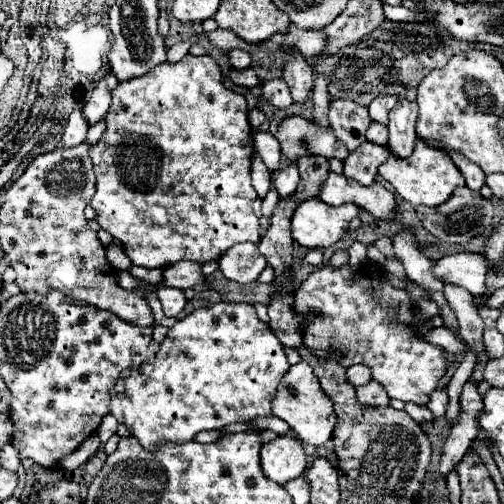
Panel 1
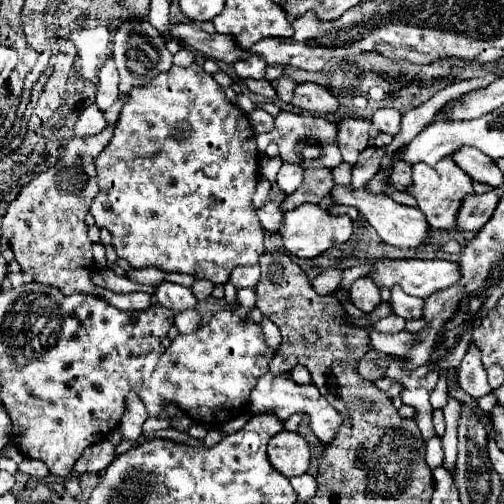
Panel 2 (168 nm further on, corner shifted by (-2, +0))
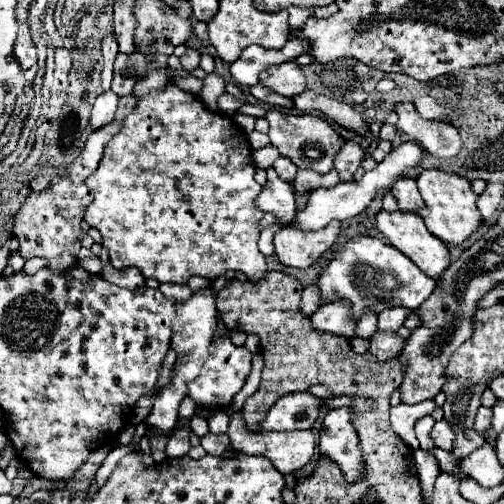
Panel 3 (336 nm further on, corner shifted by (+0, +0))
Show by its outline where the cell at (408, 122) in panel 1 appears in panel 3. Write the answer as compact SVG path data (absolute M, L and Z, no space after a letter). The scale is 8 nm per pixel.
M399 178L393 184L391 194L395 196L401 212L415 212L417 214L421 210L421 206L425 206L425 202L417 190L417 182L411 178Z

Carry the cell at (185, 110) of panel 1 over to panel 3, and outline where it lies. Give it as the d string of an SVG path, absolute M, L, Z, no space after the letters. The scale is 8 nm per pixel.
M169 82L165 86L165 90L153 90L147 96L143 96L137 104L137 108L125 118L121 130L117 136L113 136L103 150L103 158L99 162L99 168L87 178L87 186L93 190L93 202L85 208L85 222L91 228L97 228L101 232L103 238L103 246L109 248L109 256L111 256L111 264L117 270L125 270L129 266L137 268L145 278L155 278L157 282L175 282L175 284L185 284L187 278L191 276L203 276L209 280L219 278L221 274L225 274L225 270L239 270L247 276L247 280L251 282L259 282L265 278L267 272L267 264L265 264L265 256L259 252L257 248L257 240L259 240L259 230L257 224L263 218L263 212L255 206L255 200L261 192L261 186L255 182L255 164L253 164L253 156L251 156L251 146L247 142L247 134L235 124L235 120L231 120L225 114L213 114L205 108L205 104L199 100L199 96L183 92L181 88L177 88L173 82Z

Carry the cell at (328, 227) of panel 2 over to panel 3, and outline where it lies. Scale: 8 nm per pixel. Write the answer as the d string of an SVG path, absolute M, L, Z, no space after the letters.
M333 220L325 228L317 232L309 230L295 230L295 228L281 228L275 238L275 256L281 264L291 268L309 268L317 258L331 250L341 230L341 222Z

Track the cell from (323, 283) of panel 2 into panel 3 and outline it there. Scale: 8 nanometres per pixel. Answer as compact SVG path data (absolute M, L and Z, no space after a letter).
M315 284L303 288L303 292L301 292L301 312L305 316L311 316L319 306L321 306L321 302L319 302L319 288Z

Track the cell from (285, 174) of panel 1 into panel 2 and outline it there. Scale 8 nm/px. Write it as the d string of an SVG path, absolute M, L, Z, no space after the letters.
M283 164L281 166L281 170L277 174L277 184L287 196L293 194L301 182L303 182L303 168L299 168L295 164Z

